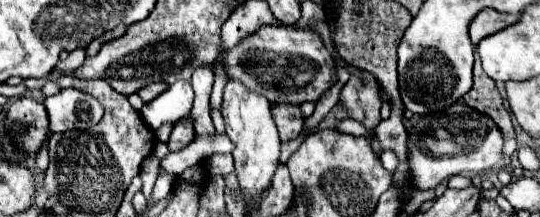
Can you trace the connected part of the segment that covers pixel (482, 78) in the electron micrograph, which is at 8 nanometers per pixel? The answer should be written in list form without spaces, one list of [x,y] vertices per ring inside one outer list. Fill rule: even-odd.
[[[478,58],[474,62],[474,86],[464,96],[464,102],[470,108],[476,108],[476,110],[488,114],[498,124],[498,128],[502,130],[502,134],[506,138],[514,136],[514,128],[512,128],[512,122],[510,122],[510,114],[506,112],[506,108],[502,104],[502,98],[500,98],[500,94],[496,90],[496,84],[484,74]]]

